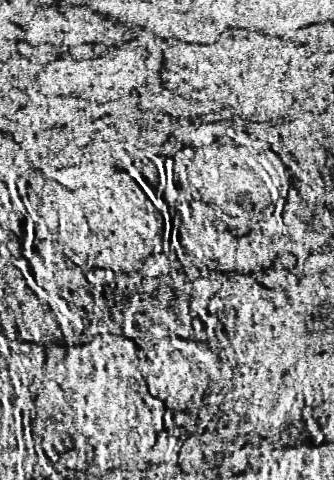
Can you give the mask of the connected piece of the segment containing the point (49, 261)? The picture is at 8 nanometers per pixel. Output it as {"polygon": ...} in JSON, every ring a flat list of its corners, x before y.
{"polygon":[[42,240,38,244,34,254,28,258,28,270,32,272,36,284,50,292,72,292,86,284,86,272,74,266,54,240]]}

